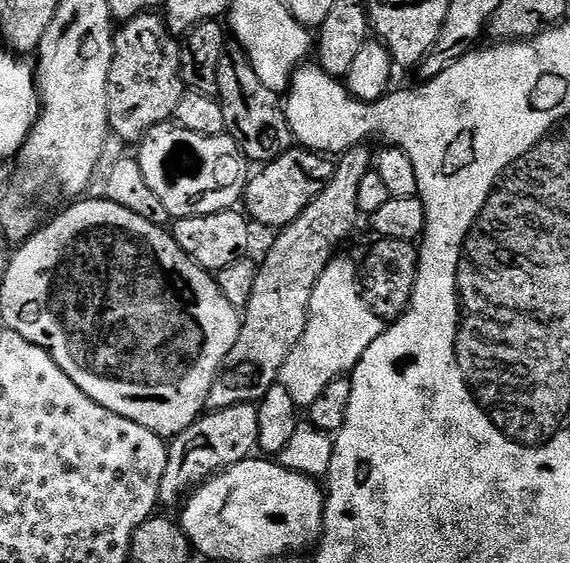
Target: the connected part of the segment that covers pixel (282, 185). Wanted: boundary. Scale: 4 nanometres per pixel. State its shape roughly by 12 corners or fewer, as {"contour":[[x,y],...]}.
{"contour":[[293,149],[249,178],[253,224],[283,229],[326,189],[336,163]]}

